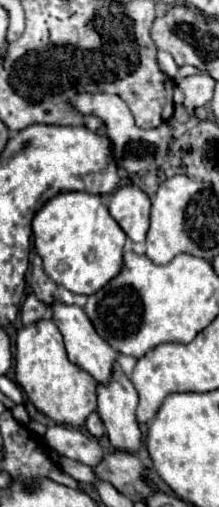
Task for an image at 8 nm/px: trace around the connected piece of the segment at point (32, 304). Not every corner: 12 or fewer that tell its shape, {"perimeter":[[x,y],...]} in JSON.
{"perimeter":[[29,294],[21,306],[21,322],[35,324],[47,312],[47,304]]}

